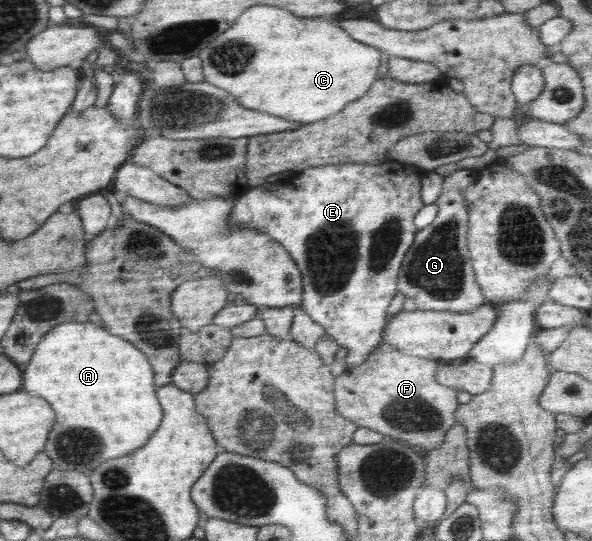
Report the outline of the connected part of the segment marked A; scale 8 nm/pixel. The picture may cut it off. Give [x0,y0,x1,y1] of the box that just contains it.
[22,322,163,476]

